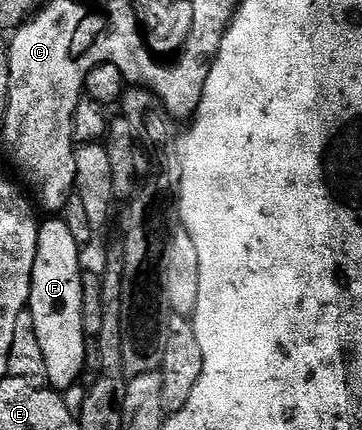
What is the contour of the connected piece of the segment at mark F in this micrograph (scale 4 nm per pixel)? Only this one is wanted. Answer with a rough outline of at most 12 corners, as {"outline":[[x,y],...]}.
{"outline":[[37,229],[28,313],[53,389],[85,367],[82,248]]}

